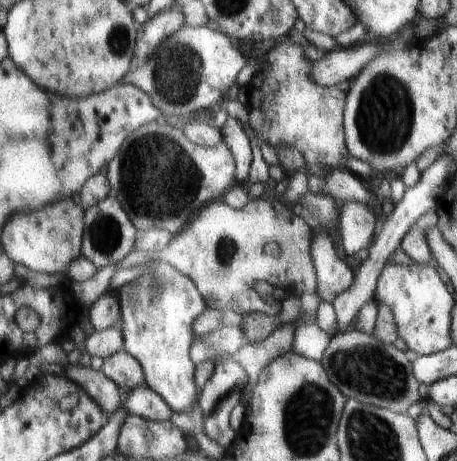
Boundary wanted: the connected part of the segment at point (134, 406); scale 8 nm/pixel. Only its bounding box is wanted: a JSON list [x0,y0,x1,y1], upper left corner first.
[124,384,172,421]

